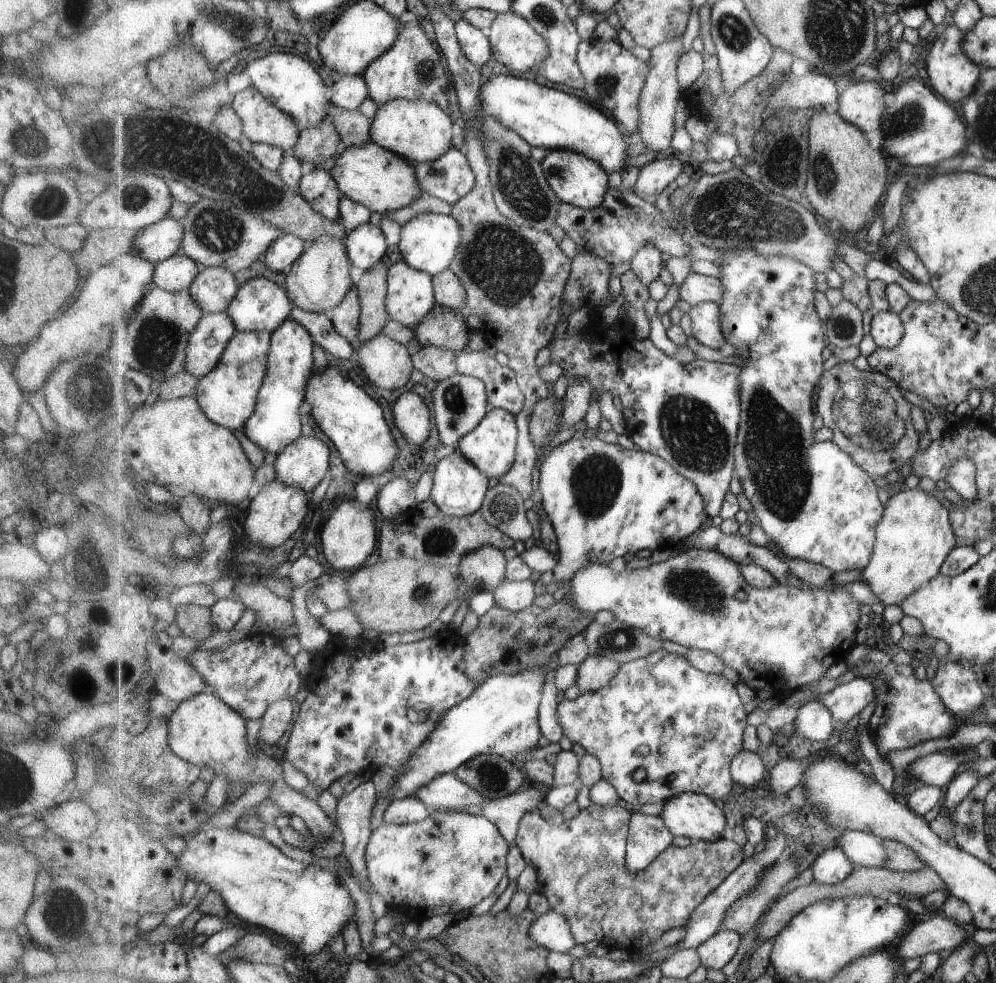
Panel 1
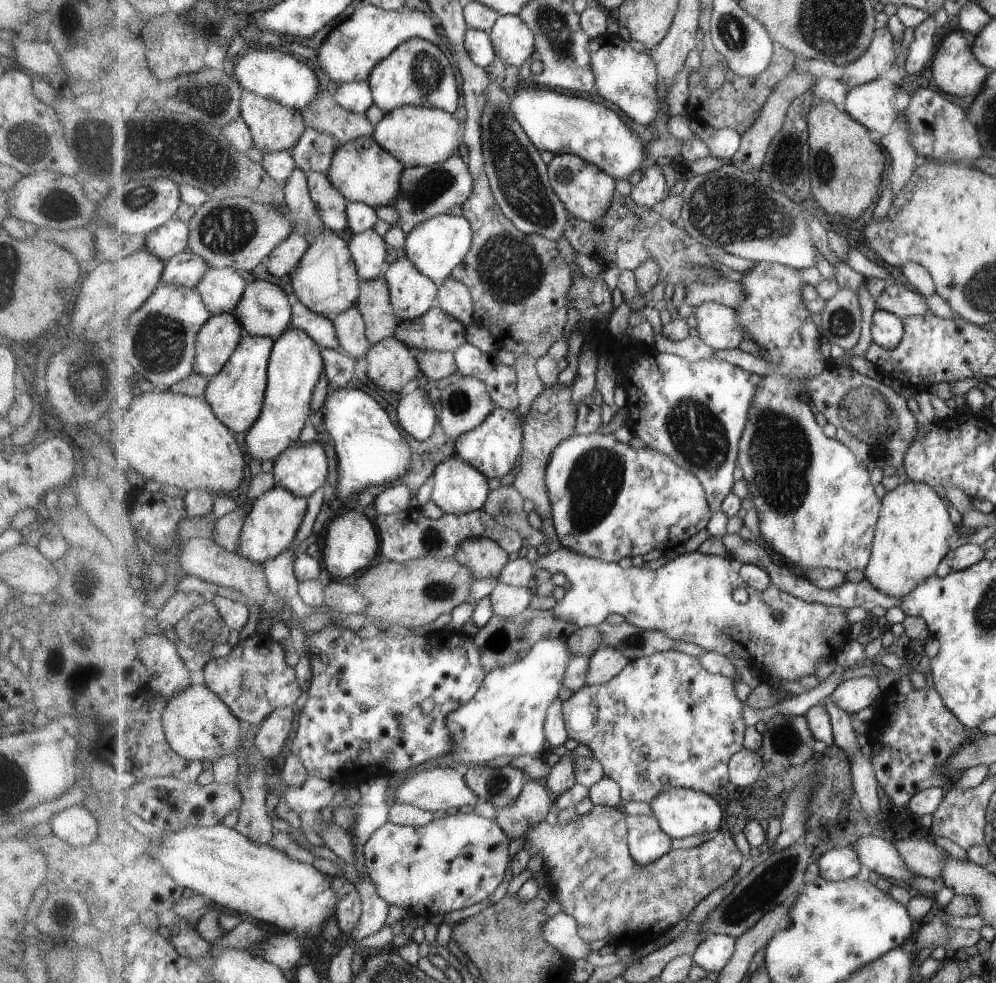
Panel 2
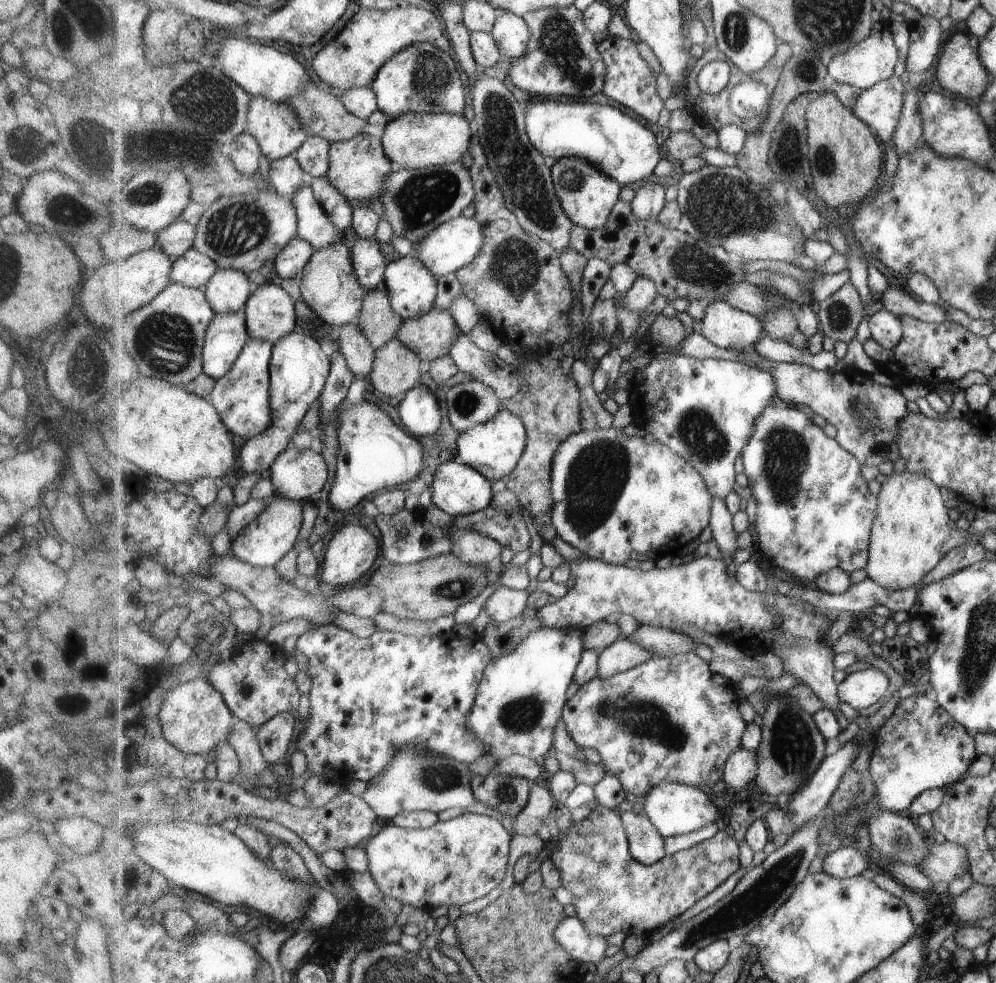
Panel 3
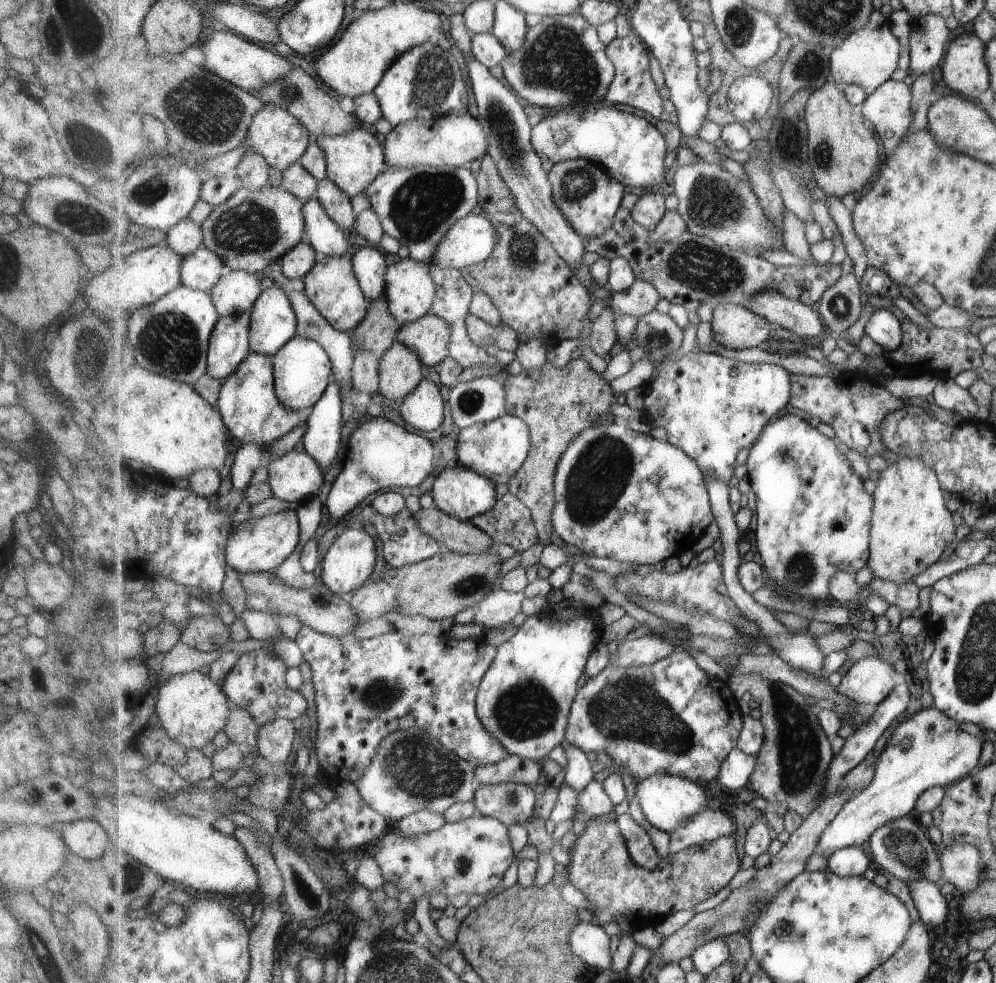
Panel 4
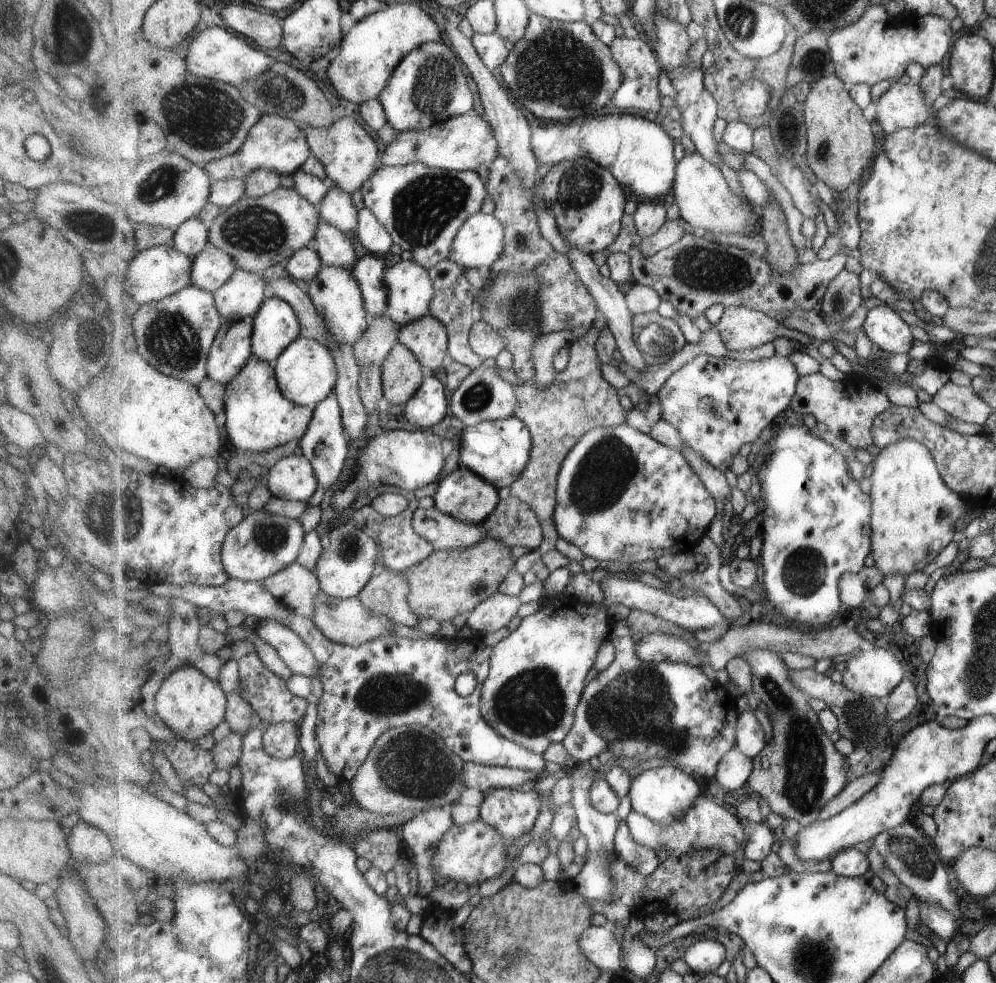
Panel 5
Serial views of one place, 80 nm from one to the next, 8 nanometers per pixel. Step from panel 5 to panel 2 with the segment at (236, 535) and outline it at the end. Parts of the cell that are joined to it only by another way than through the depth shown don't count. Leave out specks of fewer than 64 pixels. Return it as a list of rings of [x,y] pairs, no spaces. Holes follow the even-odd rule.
[[[275,487],[257,498],[252,502],[253,510],[249,512],[249,516],[245,520],[241,542],[239,542],[241,546],[236,553],[259,564],[281,556],[283,550],[287,550],[291,542],[295,540],[299,526],[307,514],[307,500],[305,499],[301,496],[295,496],[291,490],[281,487]]]

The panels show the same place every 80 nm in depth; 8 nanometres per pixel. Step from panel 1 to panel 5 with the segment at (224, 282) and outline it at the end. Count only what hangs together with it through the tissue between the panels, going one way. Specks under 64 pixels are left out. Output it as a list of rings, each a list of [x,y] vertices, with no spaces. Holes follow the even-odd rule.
[[[237,270],[231,280],[213,294],[218,312],[227,322],[253,319],[267,300],[267,285],[258,274]]]

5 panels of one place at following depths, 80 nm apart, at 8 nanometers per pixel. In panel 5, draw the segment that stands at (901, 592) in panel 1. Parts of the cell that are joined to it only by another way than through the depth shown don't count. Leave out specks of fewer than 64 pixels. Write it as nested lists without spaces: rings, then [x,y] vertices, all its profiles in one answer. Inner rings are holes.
[[[899,438],[897,441],[893,441],[887,444],[887,448],[883,448],[883,450],[879,450],[879,453],[874,457],[873,460],[873,472],[870,476],[870,484],[871,489],[869,492],[869,496],[871,496],[871,500],[873,502],[872,509],[872,521],[870,522],[872,527],[872,556],[875,562],[875,566],[878,570],[880,570],[887,580],[895,579],[898,574],[904,574],[904,578],[911,576],[911,574],[916,574],[923,571],[925,566],[929,566],[941,551],[949,544],[949,542],[953,542],[953,538],[955,538],[955,524],[957,524],[957,520],[959,518],[964,518],[967,510],[973,510],[973,506],[978,506],[975,501],[970,501],[970,499],[965,498],[961,494],[957,494],[957,492],[953,492],[953,488],[949,486],[945,480],[943,480],[943,476],[939,473],[939,468],[933,454],[931,454],[931,450],[925,446],[925,444],[921,444],[917,440],[913,438]]]

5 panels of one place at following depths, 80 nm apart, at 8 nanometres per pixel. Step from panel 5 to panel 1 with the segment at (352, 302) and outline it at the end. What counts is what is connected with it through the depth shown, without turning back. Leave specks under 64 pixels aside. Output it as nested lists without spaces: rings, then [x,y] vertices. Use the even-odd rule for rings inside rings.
[[[321,236],[308,243],[305,252],[293,262],[287,271],[286,292],[291,303],[304,312],[326,313],[331,308],[337,308],[345,302],[347,294],[353,290],[351,268],[354,266],[344,240],[337,236]]]

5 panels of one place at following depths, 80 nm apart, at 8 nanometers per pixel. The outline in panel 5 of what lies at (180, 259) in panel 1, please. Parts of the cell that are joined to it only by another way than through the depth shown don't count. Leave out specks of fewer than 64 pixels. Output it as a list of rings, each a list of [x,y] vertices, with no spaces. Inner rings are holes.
[[[209,243],[206,250],[193,259],[191,285],[214,293],[225,286],[237,270],[235,260],[227,252]]]

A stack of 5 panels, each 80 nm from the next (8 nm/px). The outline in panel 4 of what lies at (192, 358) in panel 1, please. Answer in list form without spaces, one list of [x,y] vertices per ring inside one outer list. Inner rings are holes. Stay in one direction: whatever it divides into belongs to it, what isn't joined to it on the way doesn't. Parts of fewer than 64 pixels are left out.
[[[251,314],[221,318],[210,339],[207,374],[225,382],[238,372],[239,366],[252,354],[250,346]]]

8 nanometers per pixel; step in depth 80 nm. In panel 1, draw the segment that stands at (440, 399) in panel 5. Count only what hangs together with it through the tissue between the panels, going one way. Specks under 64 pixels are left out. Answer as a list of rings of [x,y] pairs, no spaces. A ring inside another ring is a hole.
[[[409,391],[401,395],[392,408],[394,424],[413,444],[425,444],[433,430],[433,416],[425,400]]]

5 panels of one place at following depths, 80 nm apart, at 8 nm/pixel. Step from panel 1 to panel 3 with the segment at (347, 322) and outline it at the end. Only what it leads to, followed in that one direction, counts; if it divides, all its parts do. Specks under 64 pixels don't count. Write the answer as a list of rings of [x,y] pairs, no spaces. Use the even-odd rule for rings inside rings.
[[[351,322],[351,324],[345,324],[336,329],[341,336],[342,354],[347,358],[347,364],[351,368],[353,376],[355,379],[371,383],[371,372],[375,366],[375,348],[365,338],[363,330],[357,323]]]

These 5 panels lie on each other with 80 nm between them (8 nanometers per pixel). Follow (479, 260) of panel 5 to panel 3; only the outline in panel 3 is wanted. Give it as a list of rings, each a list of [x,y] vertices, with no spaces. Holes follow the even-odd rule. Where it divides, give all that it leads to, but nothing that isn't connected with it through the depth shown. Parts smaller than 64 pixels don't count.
[[[461,216],[443,224],[441,228],[435,228],[435,232],[431,232],[417,248],[414,248],[417,250],[415,257],[439,279],[447,274],[454,274],[467,264],[471,264],[473,260],[477,260],[477,256],[483,250],[483,242],[485,242],[485,230],[481,222],[474,217]]]

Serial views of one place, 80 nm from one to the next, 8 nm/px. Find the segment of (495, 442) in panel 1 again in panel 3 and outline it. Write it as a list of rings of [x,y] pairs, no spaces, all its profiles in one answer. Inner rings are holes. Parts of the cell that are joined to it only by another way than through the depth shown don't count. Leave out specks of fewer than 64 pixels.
[[[509,411],[497,412],[491,420],[460,433],[455,458],[481,472],[491,483],[499,479],[505,480],[519,466],[527,438],[526,425],[519,416]]]

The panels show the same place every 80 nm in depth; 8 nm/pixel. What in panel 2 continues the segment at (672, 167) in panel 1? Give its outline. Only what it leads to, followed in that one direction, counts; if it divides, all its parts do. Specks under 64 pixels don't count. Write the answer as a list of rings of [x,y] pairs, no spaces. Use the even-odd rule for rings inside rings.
[[[651,165],[632,188],[630,196],[633,198],[633,202],[639,204],[641,208],[660,209],[663,200],[668,197],[667,190],[669,190],[669,186],[667,186],[667,178],[663,174],[663,168]]]

